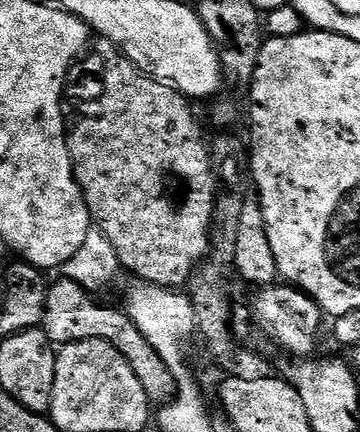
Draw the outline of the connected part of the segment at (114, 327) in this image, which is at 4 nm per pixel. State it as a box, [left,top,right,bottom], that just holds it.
[42,276,179,408]

